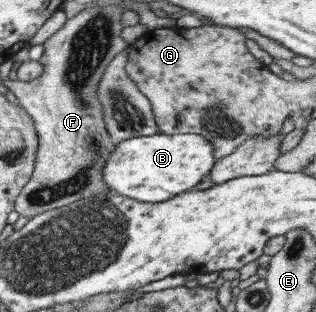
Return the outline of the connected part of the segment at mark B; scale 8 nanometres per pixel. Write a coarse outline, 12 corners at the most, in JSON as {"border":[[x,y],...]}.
{"border":[[204,135],[117,143],[102,168],[113,193],[160,203],[217,163]]}

